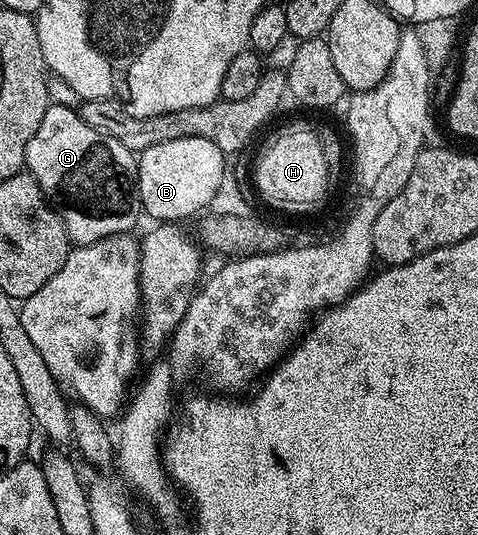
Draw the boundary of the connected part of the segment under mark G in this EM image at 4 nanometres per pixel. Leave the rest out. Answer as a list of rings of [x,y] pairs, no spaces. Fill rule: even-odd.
[[[50,104],[47,115],[43,115],[43,123],[39,123],[39,131],[35,131],[35,135],[31,135],[31,143],[27,143],[24,168],[36,179],[45,200],[63,219],[67,235],[74,246],[90,245],[111,235],[129,233],[136,227],[137,220],[142,220],[137,157],[130,149],[123,147],[119,139],[111,139],[111,135],[103,135],[95,131],[95,127],[87,127],[78,110]]]

